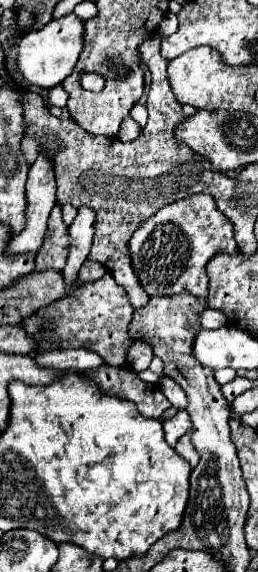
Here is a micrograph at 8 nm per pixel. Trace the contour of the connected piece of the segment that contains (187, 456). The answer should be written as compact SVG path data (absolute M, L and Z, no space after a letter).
M189 429L179 441L177 441L177 445L175 445L175 451L195 469L195 465L199 463L199 455L197 455L197 451L193 449L193 445L191 445L191 433L193 433L193 429Z

